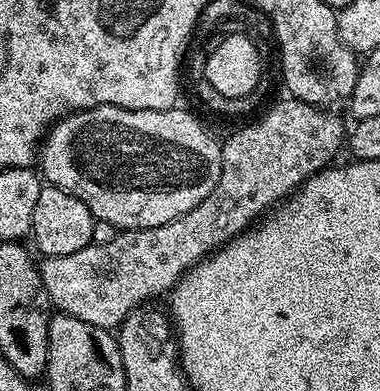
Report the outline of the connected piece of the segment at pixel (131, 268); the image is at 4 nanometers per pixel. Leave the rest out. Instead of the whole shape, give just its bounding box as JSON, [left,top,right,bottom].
[38,98,344,331]

